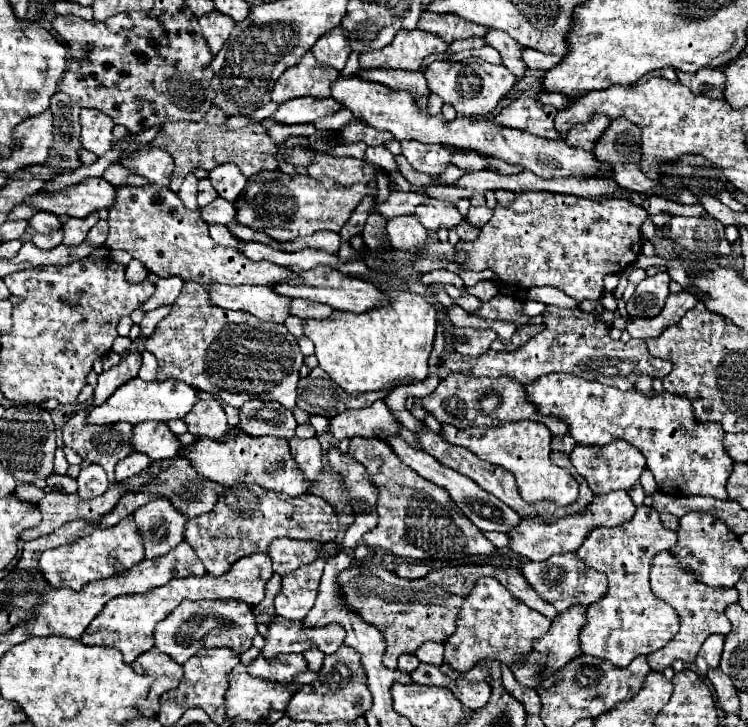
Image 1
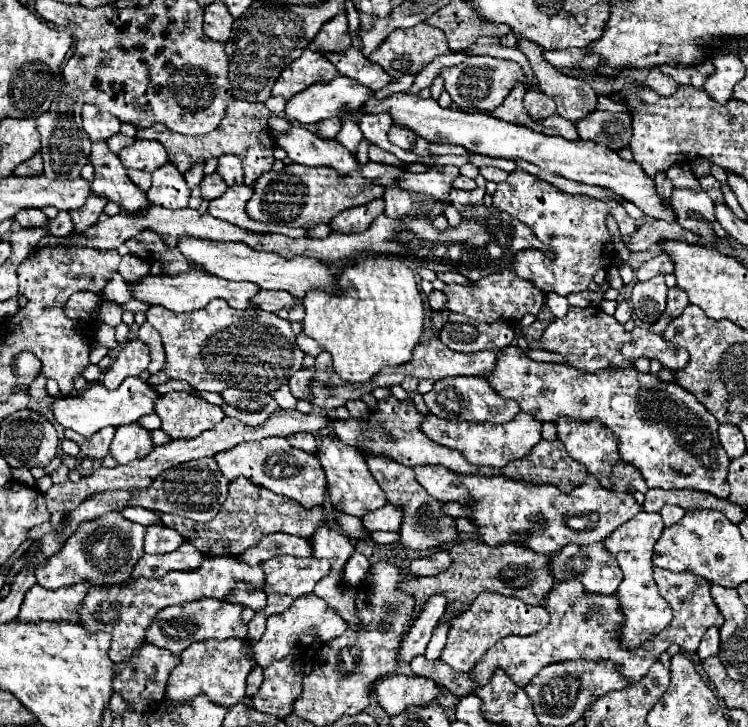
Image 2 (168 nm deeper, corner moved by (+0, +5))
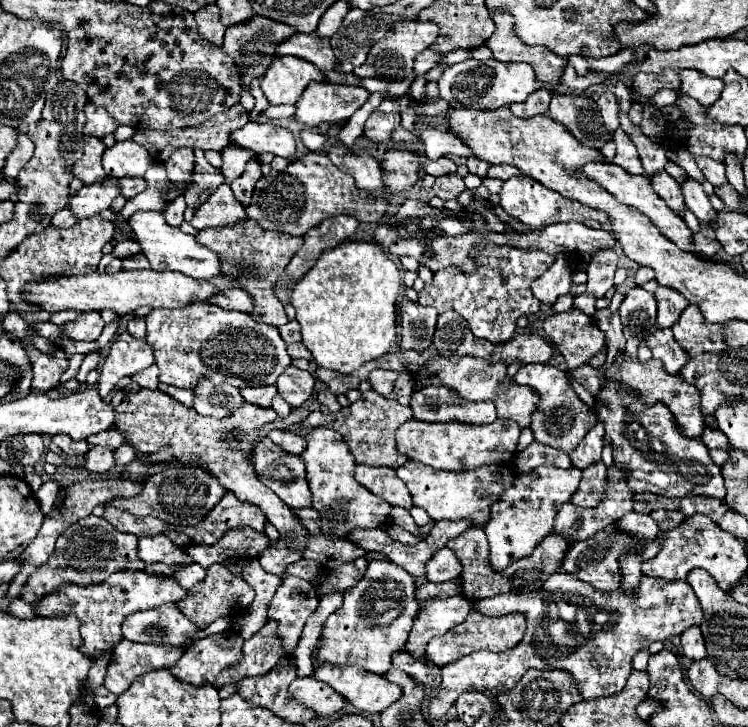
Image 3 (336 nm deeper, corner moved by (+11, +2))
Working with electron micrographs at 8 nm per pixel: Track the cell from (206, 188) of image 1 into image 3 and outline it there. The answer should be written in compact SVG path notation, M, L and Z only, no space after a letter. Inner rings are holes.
M177 196L171 204L167 204L167 208L165 208L165 220L167 220L167 224L171 224L171 226L179 226L179 224L183 224L183 212L185 212L185 198L183 196Z

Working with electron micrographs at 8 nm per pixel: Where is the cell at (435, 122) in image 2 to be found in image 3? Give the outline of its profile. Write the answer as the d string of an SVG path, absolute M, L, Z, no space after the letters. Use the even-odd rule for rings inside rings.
M603 160L585 164L585 168L583 168L581 172L583 172L585 176L589 176L589 180L601 184L601 188L605 188L607 192L611 192L621 204L627 204L627 206L639 210L641 214L645 214L645 216L659 228L659 232L665 234L671 242L675 242L681 250L697 252L697 250L693 248L693 244L691 244L691 230L687 228L685 220L679 218L677 214L673 214L673 212L669 210L669 206L667 206L667 204L653 192L653 188L651 188L651 180L649 180L647 176L629 176L629 172L625 172L621 166L617 166L617 164L609 164L609 162L603 162Z

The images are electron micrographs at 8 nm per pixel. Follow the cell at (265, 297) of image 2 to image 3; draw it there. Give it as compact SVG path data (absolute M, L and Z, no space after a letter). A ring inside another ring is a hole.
M221 290L219 294L209 298L211 304L217 304L225 310L239 310L239 312L253 312L253 298L245 290Z

